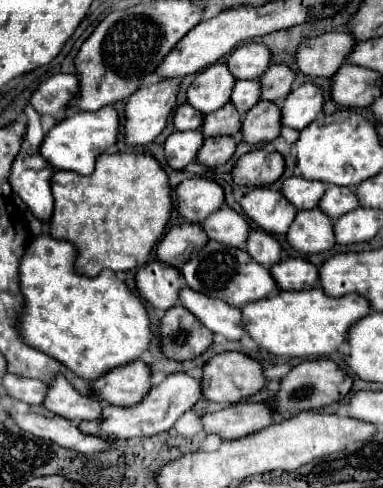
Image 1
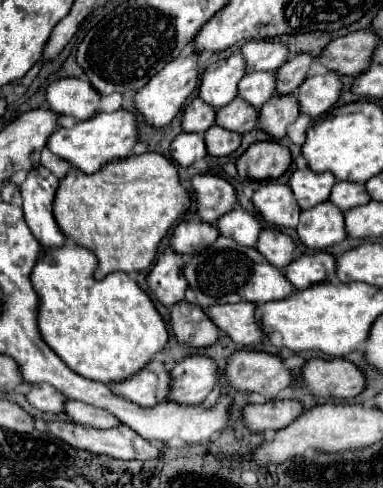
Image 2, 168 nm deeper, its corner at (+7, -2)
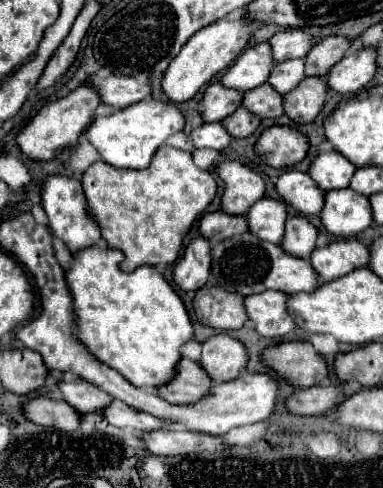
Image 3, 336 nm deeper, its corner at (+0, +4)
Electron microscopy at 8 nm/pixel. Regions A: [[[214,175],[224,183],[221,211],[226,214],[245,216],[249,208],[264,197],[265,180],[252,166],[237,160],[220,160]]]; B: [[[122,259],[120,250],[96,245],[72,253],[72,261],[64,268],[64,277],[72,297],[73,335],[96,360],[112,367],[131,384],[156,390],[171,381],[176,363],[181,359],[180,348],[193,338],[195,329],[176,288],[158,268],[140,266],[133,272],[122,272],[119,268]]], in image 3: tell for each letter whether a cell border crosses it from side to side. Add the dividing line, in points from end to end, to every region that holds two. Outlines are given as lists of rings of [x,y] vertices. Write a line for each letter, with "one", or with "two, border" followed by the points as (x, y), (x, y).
A: one
B: one

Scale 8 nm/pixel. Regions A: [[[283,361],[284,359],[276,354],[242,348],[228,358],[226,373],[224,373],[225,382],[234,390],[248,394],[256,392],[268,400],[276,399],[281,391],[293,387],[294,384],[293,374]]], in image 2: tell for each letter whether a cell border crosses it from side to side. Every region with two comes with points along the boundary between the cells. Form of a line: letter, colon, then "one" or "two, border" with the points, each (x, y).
A: one

